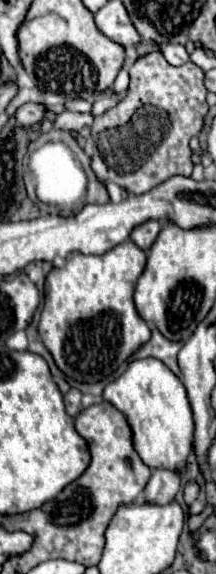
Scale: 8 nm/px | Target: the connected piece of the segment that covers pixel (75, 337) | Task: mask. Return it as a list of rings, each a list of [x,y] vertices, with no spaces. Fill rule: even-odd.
[[[126,240],[104,254],[86,256],[74,252],[66,258],[62,268],[52,268],[46,276],[44,286],[44,308],[40,318],[40,334],[44,346],[54,356],[56,366],[72,380],[98,382],[114,372],[138,346],[150,340],[150,326],[144,322],[134,306],[134,286],[146,264],[146,252],[140,250],[132,240]]]

